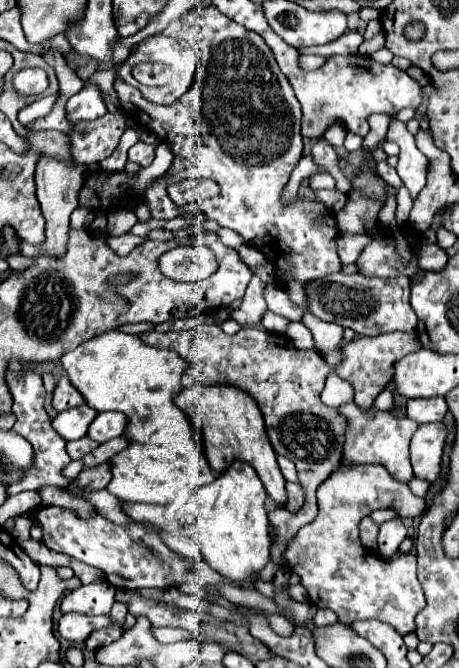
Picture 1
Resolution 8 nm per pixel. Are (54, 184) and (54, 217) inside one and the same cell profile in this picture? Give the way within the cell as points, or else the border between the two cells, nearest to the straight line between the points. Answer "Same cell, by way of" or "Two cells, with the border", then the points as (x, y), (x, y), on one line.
Same cell, by way of (57, 201)

